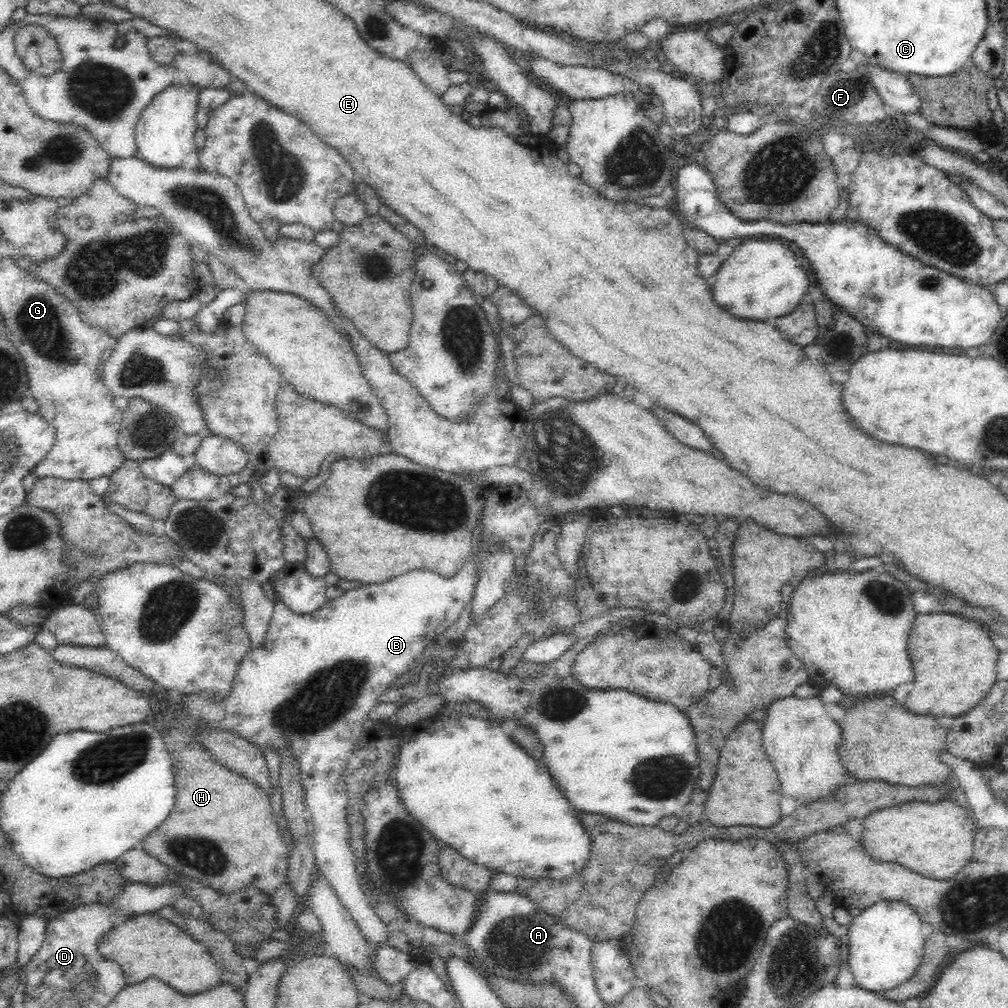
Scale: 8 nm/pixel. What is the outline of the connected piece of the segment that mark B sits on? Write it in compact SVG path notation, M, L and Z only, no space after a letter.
M490 485L484 489L485 507L480 520L481 537L475 543L477 549L474 556L454 576L446 578L437 572L416 569L380 584L362 584L345 590L338 598L328 598L311 614L297 614L282 601L274 601L273 616L262 644L253 646L238 663L234 682L224 698L214 698L207 694L176 695L169 702L168 708L158 711L161 716L170 716L175 720L176 729L190 731L194 738L197 738L200 731L234 731L248 743L260 747L262 755L268 749L275 751L280 765L286 759L298 763L298 783L302 785L302 801L312 832L315 866L330 881L334 893L352 915L372 953L392 946L389 944L391 940L385 924L373 909L370 896L364 891L356 868L354 849L350 847L345 766L349 758L358 752L358 742L362 734L367 732L363 724L369 718L369 712L380 704L380 696L395 686L397 676L420 662L428 645L434 643L437 636L456 622L470 605L485 558L493 553L493 548L496 545L506 545L514 558L527 556L531 551L538 527L548 518L537 511L527 494L528 487L520 485Z

